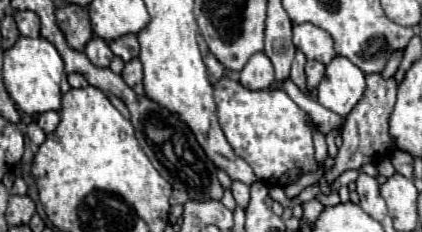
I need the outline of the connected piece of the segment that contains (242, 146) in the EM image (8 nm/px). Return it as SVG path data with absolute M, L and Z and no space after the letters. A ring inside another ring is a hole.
M224 78L214 84L214 102L226 140L262 182L288 186L300 176L318 170L308 114L284 90L248 90L238 80Z

